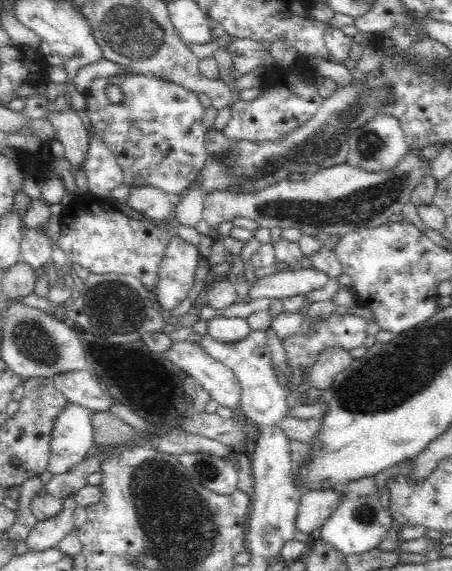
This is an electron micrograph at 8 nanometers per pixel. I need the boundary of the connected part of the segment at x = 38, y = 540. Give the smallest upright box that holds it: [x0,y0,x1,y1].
[25,494,76,551]

